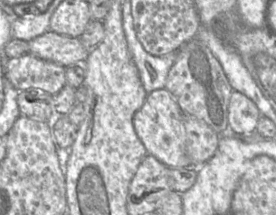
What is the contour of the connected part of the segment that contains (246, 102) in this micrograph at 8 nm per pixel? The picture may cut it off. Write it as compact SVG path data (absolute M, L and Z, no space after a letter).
M233 90L228 106L228 132L233 135L257 132L260 116L258 107L251 99Z

